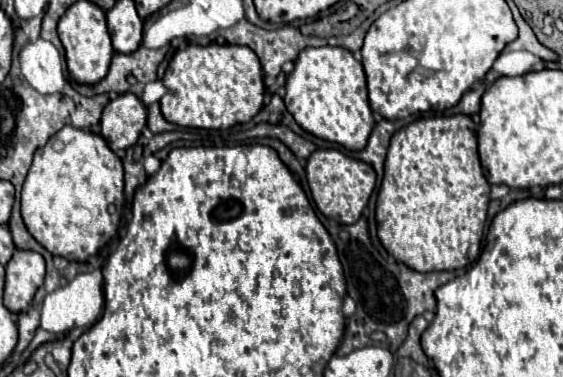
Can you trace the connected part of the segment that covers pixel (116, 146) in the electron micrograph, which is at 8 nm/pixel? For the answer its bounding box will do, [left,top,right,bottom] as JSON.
[101,93,147,151]

